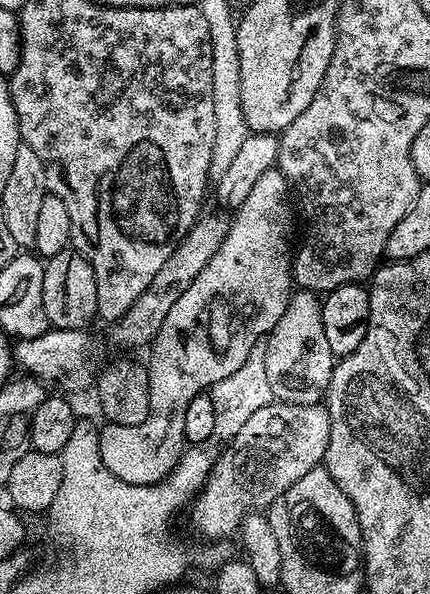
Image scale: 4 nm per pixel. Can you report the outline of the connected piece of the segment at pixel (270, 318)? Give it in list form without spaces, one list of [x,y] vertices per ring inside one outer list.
[[[273,168],[262,172],[258,184],[254,184],[254,188],[250,188],[250,196],[246,196],[246,200],[241,206],[235,207],[236,219],[231,219],[228,234],[218,248],[218,252],[214,252],[210,264],[206,264],[206,268],[202,268],[202,272],[198,274],[194,284],[190,284],[190,288],[186,292],[182,292],[182,296],[178,296],[174,308],[170,308],[166,320],[162,320],[162,328],[158,332],[158,336],[151,343],[152,355],[149,356],[148,363],[146,363],[148,387],[150,388],[150,412],[146,416],[146,420],[138,425],[114,425],[108,422],[104,424],[104,428],[102,426],[99,429],[99,451],[102,452],[103,463],[127,483],[151,486],[168,477],[169,472],[175,468],[186,448],[186,404],[190,404],[190,400],[194,400],[194,396],[211,391],[222,380],[234,376],[234,372],[238,372],[238,368],[242,368],[242,364],[246,364],[246,356],[250,356],[250,352],[261,339],[271,334],[272,329],[278,324],[282,312],[286,312],[289,297],[294,290],[294,250],[293,247],[288,247],[288,237],[292,234],[292,202],[288,199],[288,190],[290,194],[290,182],[283,169]]]

